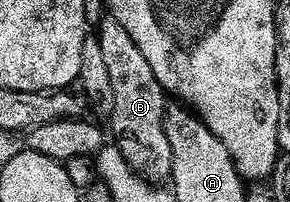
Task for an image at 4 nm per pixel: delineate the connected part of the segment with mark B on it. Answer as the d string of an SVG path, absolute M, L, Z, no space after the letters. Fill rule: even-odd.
M106 17L102 28L96 32L96 38L100 49L104 49L108 77L116 93L116 105L112 116L114 135L118 138L115 139L116 146L120 149L124 161L128 161L128 165L140 178L155 185L165 184L174 174L172 141L168 141L166 132L167 92L162 90L162 83L156 77L156 73L152 73L148 57L140 53L140 45L136 45L136 41L128 37L128 29L124 29L120 21Z

